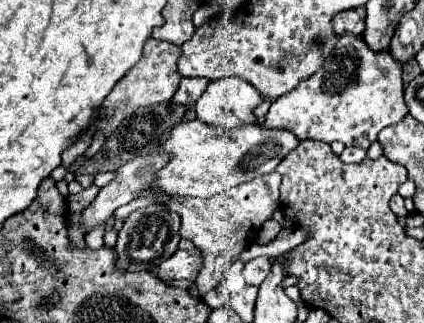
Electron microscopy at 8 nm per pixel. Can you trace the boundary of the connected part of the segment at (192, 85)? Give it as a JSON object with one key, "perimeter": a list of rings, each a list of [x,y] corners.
{"perimeter":[[[184,77],[180,81],[180,89],[178,93],[172,97],[172,103],[178,103],[178,105],[190,105],[190,103],[196,103],[198,97],[204,93],[204,89],[208,87],[210,81],[206,79],[192,79],[192,77]]]}

